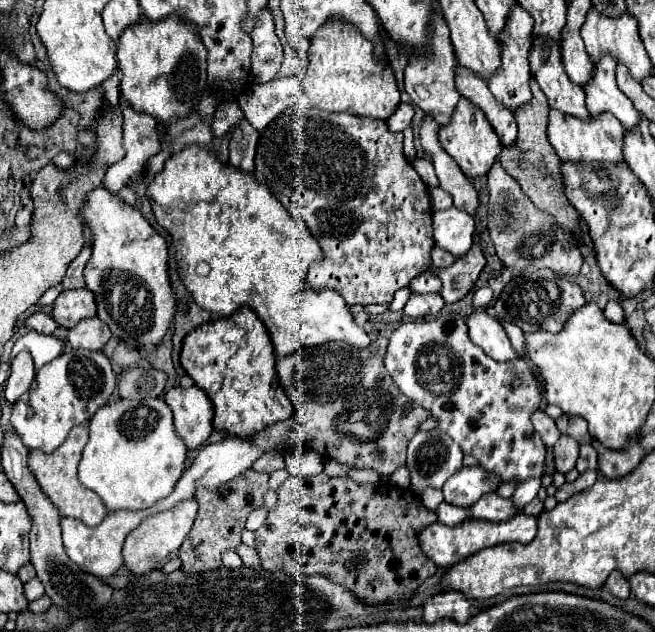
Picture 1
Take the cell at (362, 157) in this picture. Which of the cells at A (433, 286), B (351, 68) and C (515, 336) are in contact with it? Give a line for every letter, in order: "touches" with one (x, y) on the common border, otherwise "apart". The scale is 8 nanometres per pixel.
A: touches (413, 278)
B: touches (348, 111)
C: apart

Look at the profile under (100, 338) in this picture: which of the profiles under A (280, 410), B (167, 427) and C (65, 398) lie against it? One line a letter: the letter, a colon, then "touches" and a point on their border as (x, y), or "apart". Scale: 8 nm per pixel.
A: apart
B: apart
C: touches (83, 348)

